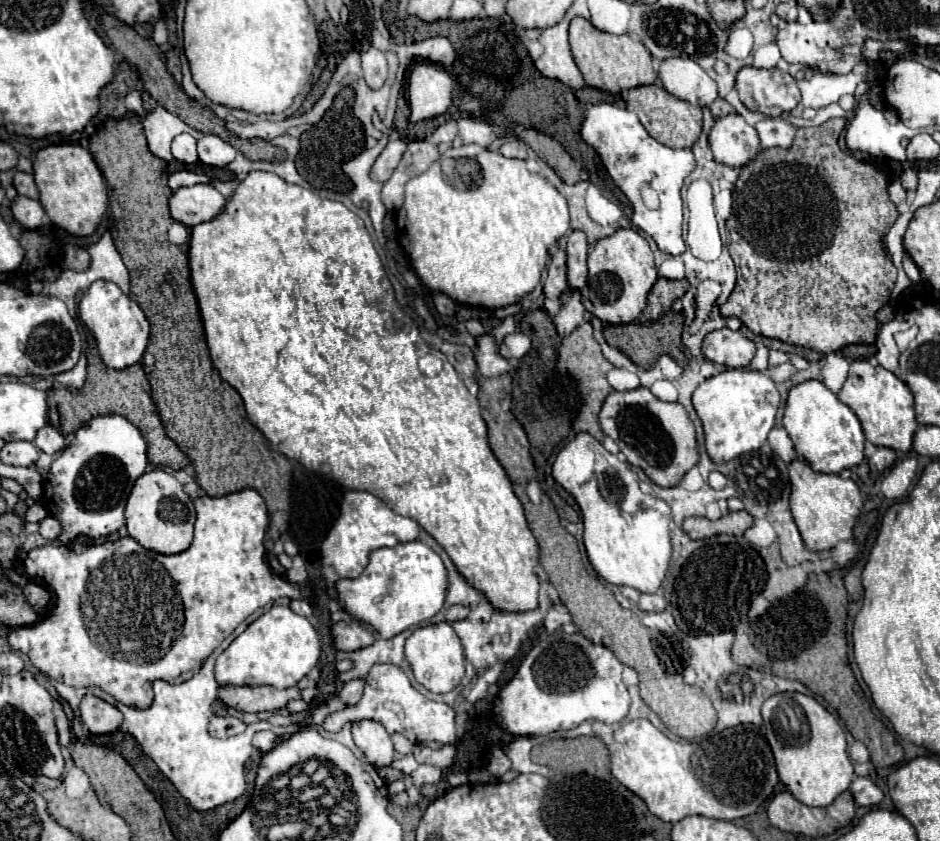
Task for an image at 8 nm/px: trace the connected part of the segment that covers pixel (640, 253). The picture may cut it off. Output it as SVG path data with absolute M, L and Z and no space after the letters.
M618 228L612 236L600 238L588 254L588 284L580 290L582 304L602 322L634 322L646 306L646 296L656 278L658 274L648 242L632 228Z

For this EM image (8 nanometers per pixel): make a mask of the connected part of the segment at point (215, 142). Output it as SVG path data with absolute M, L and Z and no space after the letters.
M204 134L198 140L198 158L208 166L226 166L236 158L236 150L216 134Z

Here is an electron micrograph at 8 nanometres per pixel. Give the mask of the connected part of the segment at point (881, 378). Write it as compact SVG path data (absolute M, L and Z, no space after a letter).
M854 360L850 362L848 378L838 392L838 398L858 416L866 440L870 440L874 446L910 452L912 436L918 422L914 416L914 396L906 382L902 382L898 376L878 364L870 364L868 360Z

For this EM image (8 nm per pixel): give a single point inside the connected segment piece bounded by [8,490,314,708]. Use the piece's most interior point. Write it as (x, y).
(123, 616)

